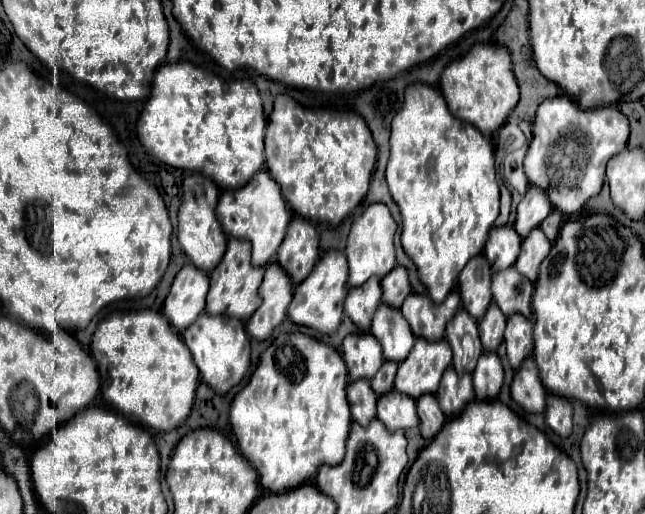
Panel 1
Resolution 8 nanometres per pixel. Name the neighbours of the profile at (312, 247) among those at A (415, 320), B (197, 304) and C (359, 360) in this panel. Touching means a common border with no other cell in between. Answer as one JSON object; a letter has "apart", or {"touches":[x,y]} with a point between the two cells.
{"A":"apart","B":"apart","C":"apart"}

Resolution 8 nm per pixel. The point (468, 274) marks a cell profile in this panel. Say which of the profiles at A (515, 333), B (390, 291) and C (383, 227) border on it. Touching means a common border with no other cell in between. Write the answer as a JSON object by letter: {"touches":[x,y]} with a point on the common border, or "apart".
{"A":"apart","B":"apart","C":"apart"}

